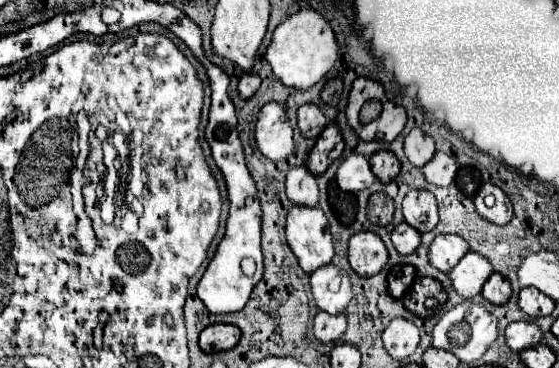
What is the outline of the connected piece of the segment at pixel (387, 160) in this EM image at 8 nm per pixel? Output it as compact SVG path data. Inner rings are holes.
M387 150L375 152L369 158L369 164L371 164L371 170L377 176L377 180L383 184L395 180L399 174L399 168L401 168L401 162L397 160L397 156L393 152L387 152Z

